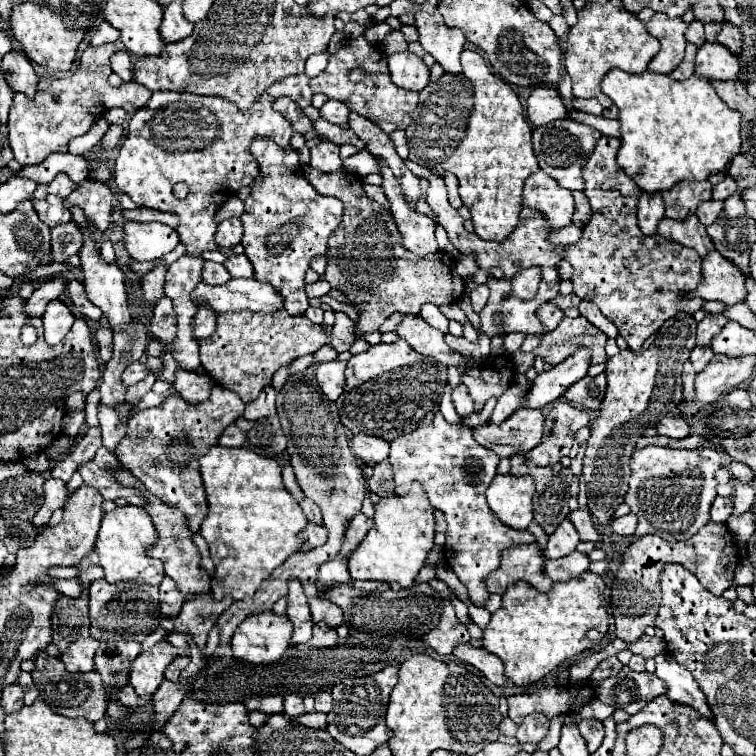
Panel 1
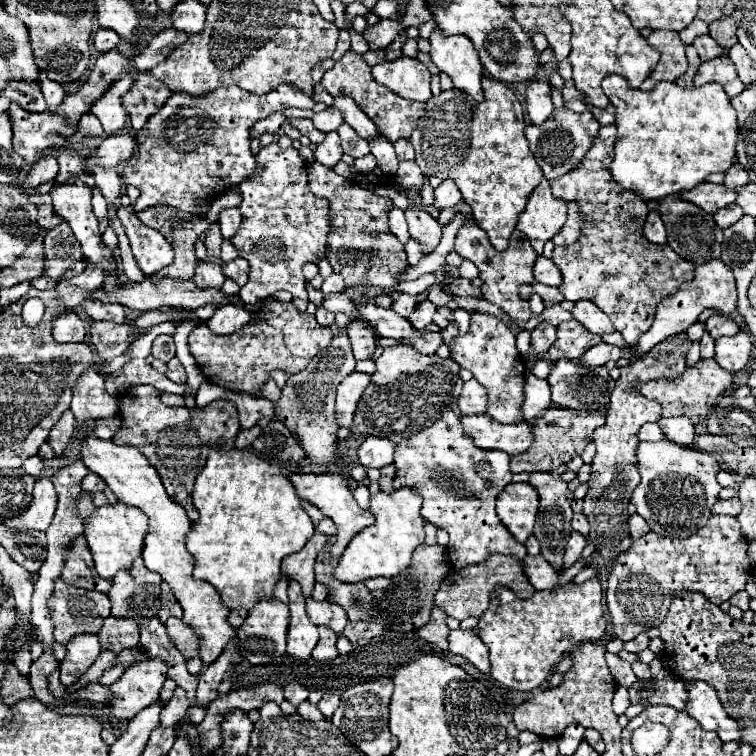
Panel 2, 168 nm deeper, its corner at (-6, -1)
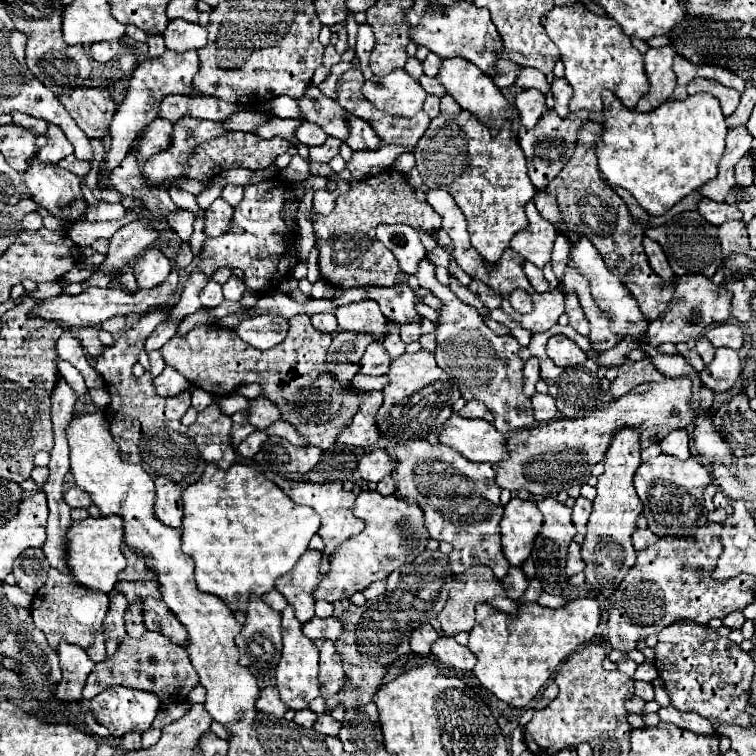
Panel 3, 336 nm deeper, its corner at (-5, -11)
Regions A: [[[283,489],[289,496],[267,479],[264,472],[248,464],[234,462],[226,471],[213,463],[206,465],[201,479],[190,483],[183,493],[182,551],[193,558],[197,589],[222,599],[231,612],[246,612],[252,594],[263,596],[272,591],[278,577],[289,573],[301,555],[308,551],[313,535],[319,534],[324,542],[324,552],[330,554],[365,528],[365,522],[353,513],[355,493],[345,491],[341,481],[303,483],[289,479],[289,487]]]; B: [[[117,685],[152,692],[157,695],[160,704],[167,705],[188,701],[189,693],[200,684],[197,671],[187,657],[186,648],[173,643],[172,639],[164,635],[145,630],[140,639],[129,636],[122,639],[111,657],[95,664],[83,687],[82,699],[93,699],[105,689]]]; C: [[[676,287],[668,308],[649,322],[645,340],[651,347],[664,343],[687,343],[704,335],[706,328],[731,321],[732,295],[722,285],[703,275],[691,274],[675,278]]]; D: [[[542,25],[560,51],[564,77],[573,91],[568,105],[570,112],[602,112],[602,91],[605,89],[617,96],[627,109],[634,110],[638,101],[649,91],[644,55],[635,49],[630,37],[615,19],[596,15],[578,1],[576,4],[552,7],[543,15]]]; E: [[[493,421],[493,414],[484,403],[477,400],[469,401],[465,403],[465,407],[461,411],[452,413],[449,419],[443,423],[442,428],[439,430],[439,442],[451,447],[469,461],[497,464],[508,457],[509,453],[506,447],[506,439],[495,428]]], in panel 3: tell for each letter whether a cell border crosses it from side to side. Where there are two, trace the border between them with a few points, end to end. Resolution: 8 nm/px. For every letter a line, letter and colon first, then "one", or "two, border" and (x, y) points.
A: two, border (288, 496), (299, 504), (309, 506), (319, 516), (317, 533)
B: one
C: one
D: one
E: two, border (457, 414), (466, 418), (481, 418), (492, 424)

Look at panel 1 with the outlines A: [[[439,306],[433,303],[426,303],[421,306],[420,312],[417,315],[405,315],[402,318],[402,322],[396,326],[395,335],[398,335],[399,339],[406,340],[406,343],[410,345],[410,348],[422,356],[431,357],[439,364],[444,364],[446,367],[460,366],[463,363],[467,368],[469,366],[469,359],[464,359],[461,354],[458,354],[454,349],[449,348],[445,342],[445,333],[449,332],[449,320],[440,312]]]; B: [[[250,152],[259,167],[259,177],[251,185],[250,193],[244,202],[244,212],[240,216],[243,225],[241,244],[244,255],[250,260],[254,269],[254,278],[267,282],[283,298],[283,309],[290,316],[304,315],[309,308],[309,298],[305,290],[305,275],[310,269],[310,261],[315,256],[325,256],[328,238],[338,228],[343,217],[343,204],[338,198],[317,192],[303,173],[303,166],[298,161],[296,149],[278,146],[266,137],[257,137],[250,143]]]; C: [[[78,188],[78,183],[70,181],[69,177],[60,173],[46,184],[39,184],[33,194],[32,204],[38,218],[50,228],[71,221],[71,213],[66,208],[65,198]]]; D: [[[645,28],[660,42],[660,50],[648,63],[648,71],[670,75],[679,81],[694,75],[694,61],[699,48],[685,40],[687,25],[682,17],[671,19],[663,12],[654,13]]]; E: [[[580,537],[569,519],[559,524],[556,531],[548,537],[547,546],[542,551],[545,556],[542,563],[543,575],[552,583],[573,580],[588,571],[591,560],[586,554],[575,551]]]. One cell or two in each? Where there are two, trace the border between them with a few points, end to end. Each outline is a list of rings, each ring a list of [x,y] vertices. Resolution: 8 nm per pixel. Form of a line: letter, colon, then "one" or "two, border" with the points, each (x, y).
A: two, border (417, 315), (433, 327), (445, 332)
B: one
C: two, border (33, 198), (55, 194), (64, 199)
D: two, border (687, 43), (682, 59), (670, 74)
E: two, border (574, 551), (560, 558), (545, 557)

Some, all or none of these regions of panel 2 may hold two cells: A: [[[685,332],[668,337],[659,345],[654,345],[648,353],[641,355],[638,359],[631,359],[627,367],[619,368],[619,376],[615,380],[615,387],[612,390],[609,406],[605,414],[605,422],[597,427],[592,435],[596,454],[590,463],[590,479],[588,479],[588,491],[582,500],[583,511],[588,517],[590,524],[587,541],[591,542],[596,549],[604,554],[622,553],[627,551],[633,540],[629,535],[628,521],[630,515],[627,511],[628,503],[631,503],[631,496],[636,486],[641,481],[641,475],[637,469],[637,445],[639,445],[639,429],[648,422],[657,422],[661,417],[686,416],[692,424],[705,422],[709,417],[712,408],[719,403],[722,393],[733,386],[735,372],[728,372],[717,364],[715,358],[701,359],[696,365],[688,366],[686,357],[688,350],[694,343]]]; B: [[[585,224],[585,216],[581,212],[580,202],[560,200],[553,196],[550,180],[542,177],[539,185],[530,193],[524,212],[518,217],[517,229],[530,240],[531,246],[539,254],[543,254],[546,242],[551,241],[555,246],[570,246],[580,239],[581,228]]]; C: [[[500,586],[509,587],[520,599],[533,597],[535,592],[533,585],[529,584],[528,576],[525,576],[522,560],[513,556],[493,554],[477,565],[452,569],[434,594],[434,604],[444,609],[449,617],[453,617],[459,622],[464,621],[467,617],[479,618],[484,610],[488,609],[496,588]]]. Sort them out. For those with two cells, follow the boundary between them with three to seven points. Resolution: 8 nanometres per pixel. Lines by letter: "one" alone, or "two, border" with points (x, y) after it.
A: two, border (688, 366), (679, 376), (648, 380), (635, 388), (660, 405), (662, 416)
B: two, border (567, 202), (567, 216), (551, 239)
C: one

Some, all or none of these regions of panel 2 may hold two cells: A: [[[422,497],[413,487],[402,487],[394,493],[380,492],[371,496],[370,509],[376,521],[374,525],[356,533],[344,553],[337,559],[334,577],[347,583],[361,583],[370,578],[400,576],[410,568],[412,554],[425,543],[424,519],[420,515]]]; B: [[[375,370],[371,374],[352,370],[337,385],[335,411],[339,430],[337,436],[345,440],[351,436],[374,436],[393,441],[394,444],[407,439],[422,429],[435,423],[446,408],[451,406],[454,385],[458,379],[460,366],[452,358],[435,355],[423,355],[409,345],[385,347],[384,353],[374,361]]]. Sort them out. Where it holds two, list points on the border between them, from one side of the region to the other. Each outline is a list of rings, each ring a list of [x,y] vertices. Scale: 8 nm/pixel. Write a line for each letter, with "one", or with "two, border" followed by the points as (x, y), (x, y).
A: one
B: two, border (371, 374), (370, 382), (362, 391), (354, 409), (351, 425), (349, 427), (339, 427)

